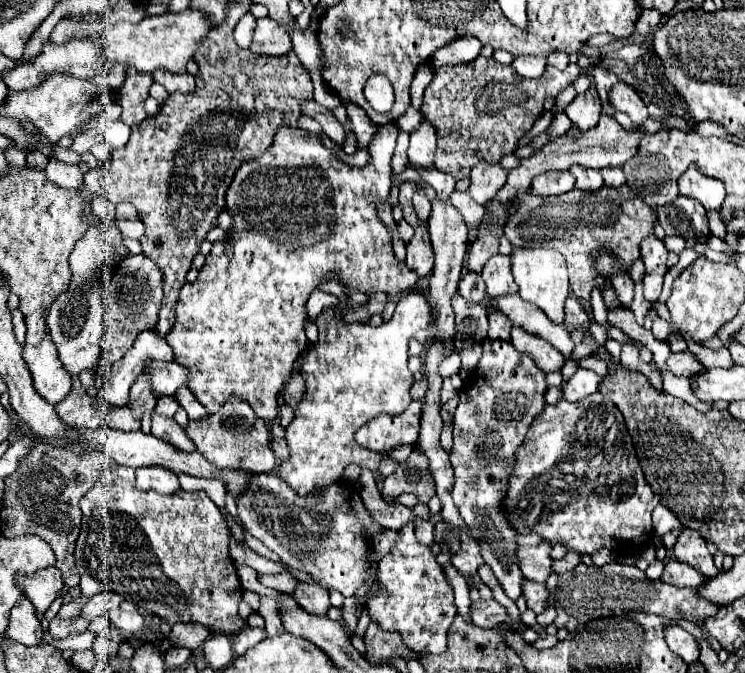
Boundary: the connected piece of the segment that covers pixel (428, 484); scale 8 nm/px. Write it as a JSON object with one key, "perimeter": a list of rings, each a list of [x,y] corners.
{"perimeter":[[[414,451],[392,475],[382,481],[382,497],[386,503],[388,497],[400,497],[402,493],[412,493],[422,503],[428,503],[430,497],[434,497],[434,481],[430,481],[430,471],[418,451]]]}

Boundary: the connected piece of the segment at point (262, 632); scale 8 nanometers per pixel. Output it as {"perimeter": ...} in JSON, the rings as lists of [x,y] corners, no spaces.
{"perimeter":[[[244,625],[244,629],[240,633],[234,635],[234,641],[232,641],[232,649],[236,651],[236,655],[242,655],[246,653],[246,649],[254,647],[258,641],[262,641],[266,637],[266,627],[250,627],[250,625]]]}

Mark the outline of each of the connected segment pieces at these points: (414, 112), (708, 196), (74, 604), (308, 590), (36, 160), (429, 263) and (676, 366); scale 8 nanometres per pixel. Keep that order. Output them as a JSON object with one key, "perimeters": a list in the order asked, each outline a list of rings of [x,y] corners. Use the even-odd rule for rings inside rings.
{"perimeters":[[[[410,106],[406,112],[397,120],[397,124],[403,130],[414,130],[419,126],[420,121],[420,111]]],[[[690,165],[684,171],[684,175],[678,179],[678,191],[680,195],[698,199],[704,209],[720,209],[726,195],[722,181],[700,173],[698,165]]],[[[80,595],[80,597],[72,599],[70,603],[64,603],[62,609],[58,611],[58,617],[76,617],[76,615],[80,615],[80,609],[82,609],[82,605],[84,605],[86,601],[88,601],[88,599],[86,599],[84,595]]],[[[302,583],[294,593],[292,593],[298,601],[298,605],[302,605],[302,609],[306,609],[306,613],[310,615],[318,615],[318,617],[326,617],[330,611],[330,595],[328,589],[320,587],[320,585],[308,585]]],[[[39,151],[29,152],[26,155],[26,162],[28,167],[36,170],[44,170],[48,164],[48,158]]],[[[416,227],[414,237],[406,243],[406,265],[418,273],[420,277],[426,277],[432,273],[434,267],[434,253],[430,245],[430,233],[426,227]]],[[[672,353],[666,361],[666,367],[668,371],[672,371],[674,375],[684,375],[684,377],[690,377],[690,375],[696,375],[700,373],[702,369],[702,363],[690,353]]]]}

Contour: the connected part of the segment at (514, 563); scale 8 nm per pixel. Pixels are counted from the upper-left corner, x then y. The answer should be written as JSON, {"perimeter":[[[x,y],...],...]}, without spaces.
{"perimeter":[[[484,339],[480,363],[468,377],[454,413],[454,443],[450,451],[454,467],[452,499],[478,543],[484,561],[492,567],[504,593],[512,601],[522,595],[522,571],[516,555],[518,533],[508,521],[504,499],[508,479],[514,473],[516,451],[522,445],[532,421],[546,405],[546,389],[546,373],[538,369],[530,357],[516,351],[510,341]]]}

